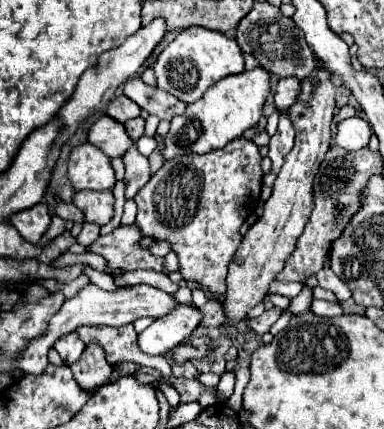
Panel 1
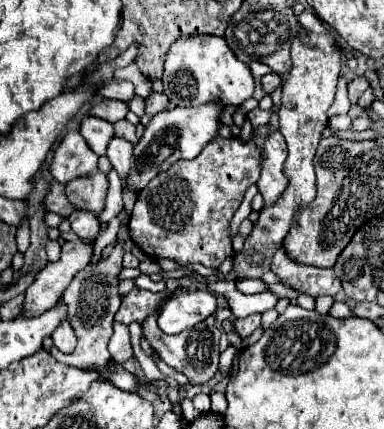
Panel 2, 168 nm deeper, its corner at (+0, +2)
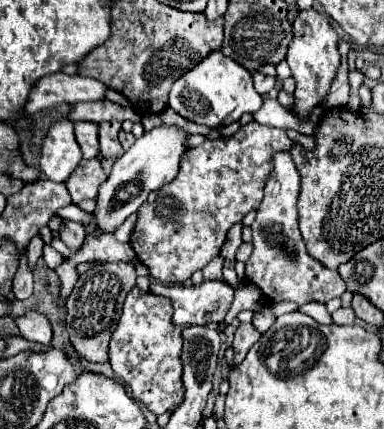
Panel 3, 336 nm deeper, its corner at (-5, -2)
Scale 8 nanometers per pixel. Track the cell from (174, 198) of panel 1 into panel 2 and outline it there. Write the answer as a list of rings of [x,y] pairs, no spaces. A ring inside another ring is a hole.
[[[264,126],[254,128],[253,137],[242,143],[240,137],[216,137],[192,161],[176,161],[168,171],[156,175],[140,193],[130,215],[132,241],[152,259],[170,257],[182,265],[200,263],[218,269],[232,251],[230,221],[240,207],[246,189],[258,181],[262,155],[256,147],[256,135],[264,135]]]

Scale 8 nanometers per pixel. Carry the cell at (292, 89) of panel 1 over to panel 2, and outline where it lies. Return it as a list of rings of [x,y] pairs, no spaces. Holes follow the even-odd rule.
[[[268,73],[268,75],[264,75],[260,81],[262,81],[262,89],[264,89],[268,95],[272,95],[278,87],[284,85],[284,79],[282,79],[280,75],[276,75],[276,73]]]

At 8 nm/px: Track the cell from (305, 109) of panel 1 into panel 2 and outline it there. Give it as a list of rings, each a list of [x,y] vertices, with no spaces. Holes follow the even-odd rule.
[[[300,29],[298,37],[292,41],[292,71],[286,77],[282,87],[282,107],[280,107],[280,133],[288,143],[288,159],[284,163],[284,175],[288,177],[288,187],[284,195],[260,211],[258,221],[254,223],[244,249],[234,255],[236,281],[262,277],[270,271],[272,255],[282,247],[296,211],[308,207],[316,197],[316,175],[314,175],[314,153],[322,141],[322,131],[328,127],[328,109],[334,103],[336,83],[340,77],[340,51],[332,45],[326,35],[310,33]]]

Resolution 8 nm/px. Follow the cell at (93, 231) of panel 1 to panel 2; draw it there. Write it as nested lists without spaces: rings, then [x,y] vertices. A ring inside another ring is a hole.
[[[115,169],[107,175],[109,181],[108,193],[106,196],[105,208],[98,216],[102,223],[107,223],[115,218],[124,208],[122,198],[122,182]]]

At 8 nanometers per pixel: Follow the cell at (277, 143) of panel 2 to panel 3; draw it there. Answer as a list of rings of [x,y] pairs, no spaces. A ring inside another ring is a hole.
[[[287,151],[273,157],[273,175],[265,185],[265,197],[257,209],[257,217],[251,223],[253,253],[245,263],[245,277],[255,283],[265,295],[267,303],[295,301],[297,305],[317,301],[327,303],[333,297],[341,297],[347,287],[337,271],[317,263],[305,247],[297,227],[297,197],[299,197],[299,173]]]

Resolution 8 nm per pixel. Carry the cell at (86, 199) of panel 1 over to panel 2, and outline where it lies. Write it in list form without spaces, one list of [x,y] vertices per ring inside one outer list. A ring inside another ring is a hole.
[[[104,173],[88,175],[86,179],[74,179],[66,185],[66,197],[76,209],[86,209],[98,215],[104,209],[108,193],[108,179]]]

